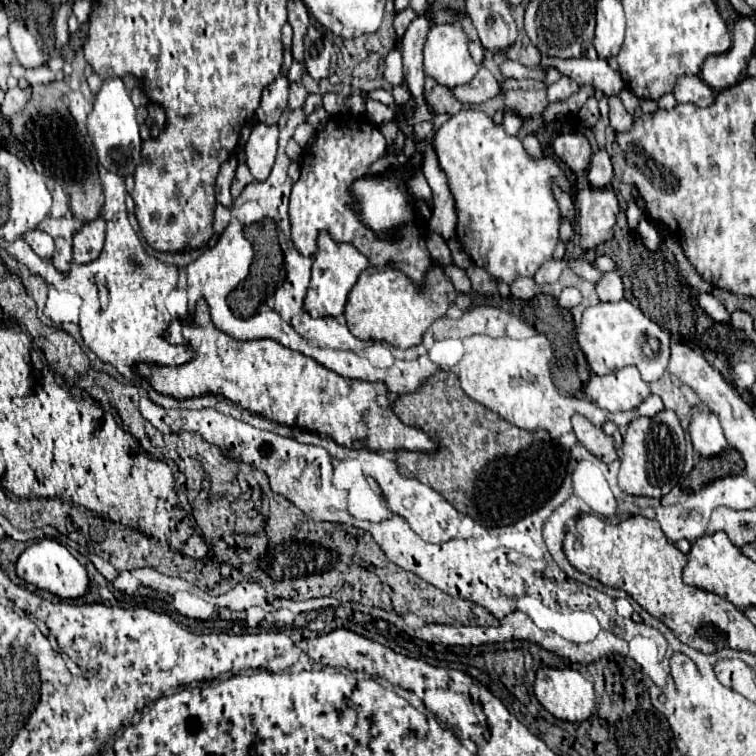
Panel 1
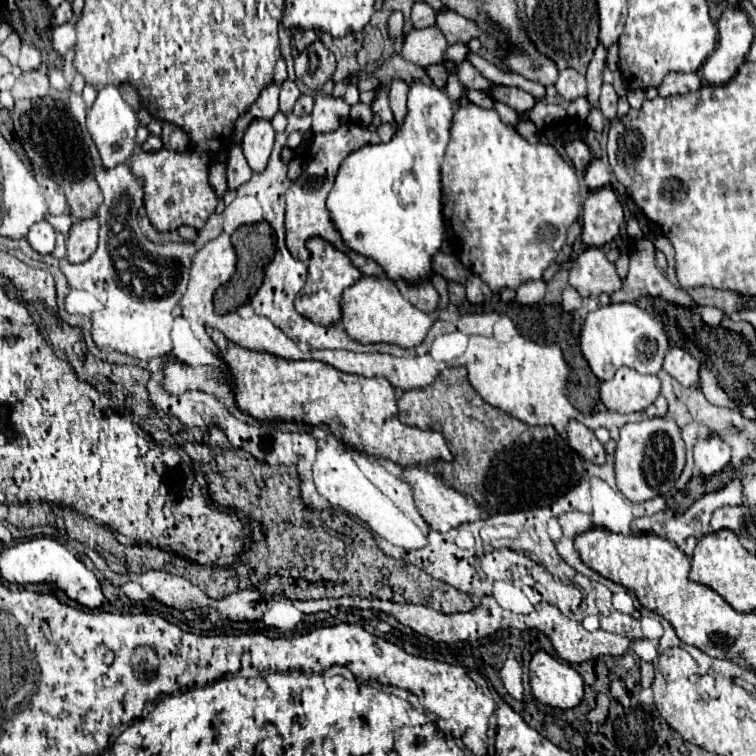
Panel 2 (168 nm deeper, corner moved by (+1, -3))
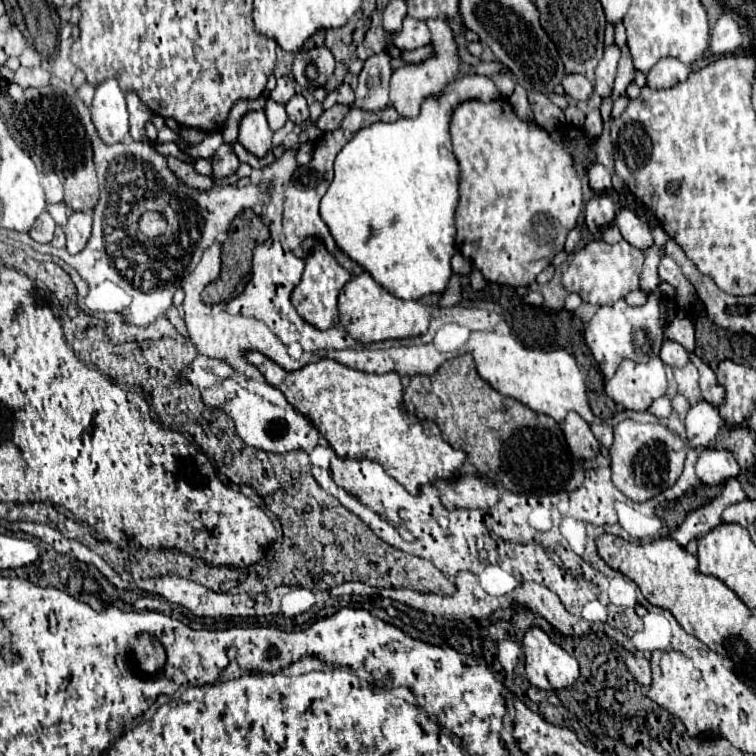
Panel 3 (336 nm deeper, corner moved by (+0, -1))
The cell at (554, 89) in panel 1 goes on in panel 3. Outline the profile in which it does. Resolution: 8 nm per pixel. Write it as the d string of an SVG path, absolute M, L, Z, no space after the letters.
M567 74L561 84L565 88L565 94L575 100L587 100L593 94L591 82L581 74Z

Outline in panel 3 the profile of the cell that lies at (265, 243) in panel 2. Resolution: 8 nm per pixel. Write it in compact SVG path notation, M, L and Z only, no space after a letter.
M245 210L243 214L239 214L231 222L229 238L223 242L223 270L221 270L219 278L205 288L203 298L209 300L211 304L219 304L219 302L229 302L233 296L237 296L239 292L243 292L245 286L247 286L247 282L251 280L253 250L255 250L255 246L263 244L267 238L269 238L269 228L261 222L259 216L255 216L251 210Z

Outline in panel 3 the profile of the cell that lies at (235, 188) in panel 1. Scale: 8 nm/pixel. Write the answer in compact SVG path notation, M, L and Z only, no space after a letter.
M223 144L217 154L211 158L213 164L213 176L215 178L225 178L225 176L233 176L239 168L239 158L233 154L231 144Z

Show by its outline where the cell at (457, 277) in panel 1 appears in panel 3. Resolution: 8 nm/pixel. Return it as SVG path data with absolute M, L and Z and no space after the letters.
M459 252L451 258L451 268L453 268L453 274L469 274L471 272L471 262L465 260Z

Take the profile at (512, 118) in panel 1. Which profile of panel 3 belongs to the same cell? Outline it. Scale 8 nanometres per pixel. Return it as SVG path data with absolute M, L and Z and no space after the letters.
M469 74L453 80L443 92L427 96L417 118L400 117L397 122L377 122L359 130L335 158L335 178L321 200L321 218L329 226L337 246L391 294L403 300L419 300L425 294L443 292L451 278L449 260L455 248L455 208L459 188L459 166L451 150L449 122L455 108L467 100L491 102L501 98L487 76Z

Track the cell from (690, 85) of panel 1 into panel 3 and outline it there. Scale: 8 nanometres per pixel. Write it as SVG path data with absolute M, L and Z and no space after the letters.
M663 58L653 66L653 70L647 74L647 86L653 90L671 88L677 82L685 82L691 74L691 68L683 62L677 62L677 58Z

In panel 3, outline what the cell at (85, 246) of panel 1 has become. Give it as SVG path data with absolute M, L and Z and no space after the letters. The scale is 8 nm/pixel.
M71 212L69 224L65 226L69 254L79 254L87 246L91 238L91 226L93 226L93 218L89 212Z

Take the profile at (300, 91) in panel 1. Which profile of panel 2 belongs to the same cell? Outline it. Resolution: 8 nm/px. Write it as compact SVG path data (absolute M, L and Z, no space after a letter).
M292 80L282 82L282 86L280 86L280 110L282 110L284 114L292 112L298 96L300 96L300 90L298 90L298 86L296 86Z

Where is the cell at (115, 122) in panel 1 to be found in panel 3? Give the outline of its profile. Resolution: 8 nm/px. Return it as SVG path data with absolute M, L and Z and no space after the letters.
M109 78L95 88L91 120L97 128L99 138L107 146L119 144L129 136L129 112L125 104L125 94L115 78Z

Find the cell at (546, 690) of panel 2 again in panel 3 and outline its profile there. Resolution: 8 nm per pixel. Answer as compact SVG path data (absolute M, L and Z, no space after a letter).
M541 628L525 632L525 672L527 680L539 690L571 688L579 678L579 664L557 646Z

